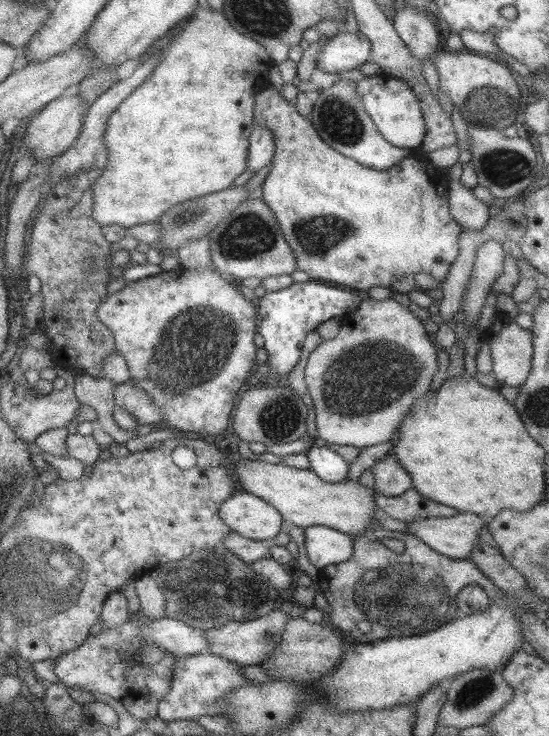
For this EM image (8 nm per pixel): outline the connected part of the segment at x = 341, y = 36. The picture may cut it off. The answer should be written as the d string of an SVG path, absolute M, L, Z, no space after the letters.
M341 30L316 52L315 67L331 74L345 74L368 61L371 44L361 32Z

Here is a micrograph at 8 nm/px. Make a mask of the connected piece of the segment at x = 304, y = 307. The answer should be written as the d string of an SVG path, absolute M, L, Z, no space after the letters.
M313 280L293 283L287 286L287 288L282 288L278 291L267 291L258 300L257 319L260 319L260 322L256 332L260 339L260 346L264 348L267 353L265 362L267 362L268 367L279 375L289 374L291 369L295 366L295 363L299 360L301 344L305 341L307 334L315 331L316 328L326 320L344 318L347 313L354 311L361 301L357 290L347 292L347 290L327 286L323 283L314 282Z

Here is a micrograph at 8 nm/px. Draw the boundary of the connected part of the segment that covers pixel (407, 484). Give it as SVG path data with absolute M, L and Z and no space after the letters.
M391 455L375 462L370 469L373 474L372 487L383 496L399 496L411 489L411 476Z

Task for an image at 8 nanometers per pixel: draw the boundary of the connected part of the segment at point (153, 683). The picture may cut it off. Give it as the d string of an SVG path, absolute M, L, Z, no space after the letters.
M138 615L133 621L125 621L117 628L101 628L97 635L88 637L72 651L57 658L53 673L65 688L99 692L117 700L137 720L157 716L157 704L167 694L172 671L179 657L147 643L139 637L141 628L149 622Z

